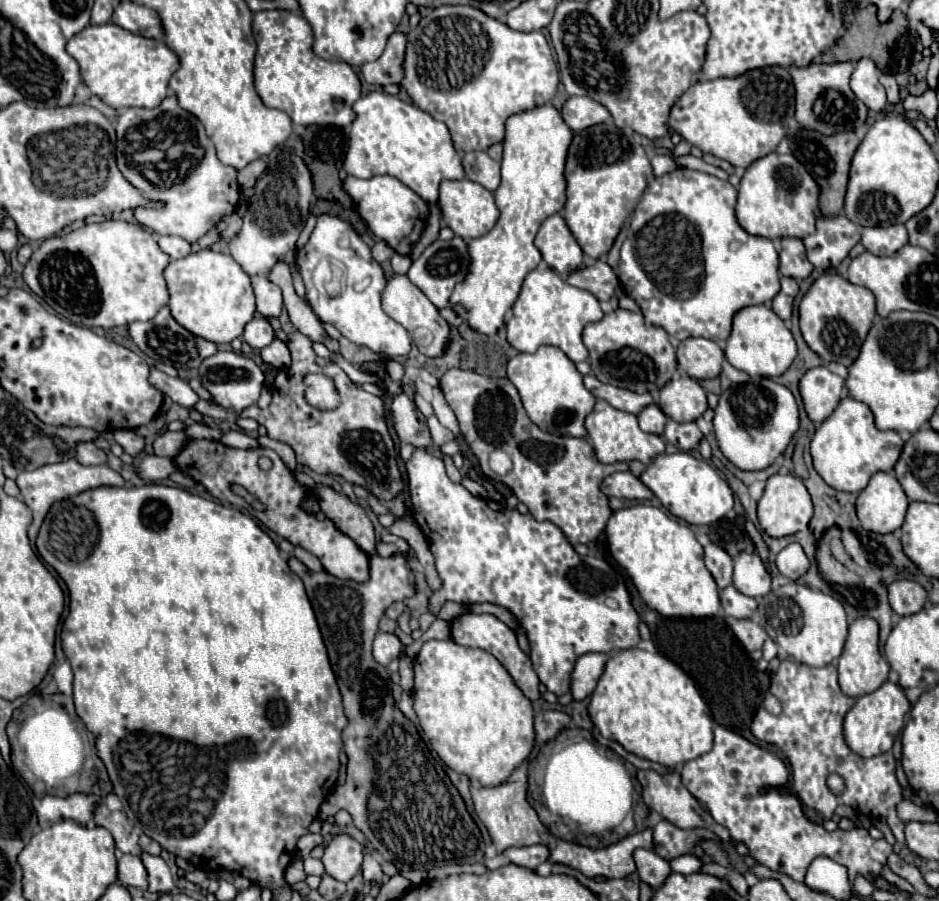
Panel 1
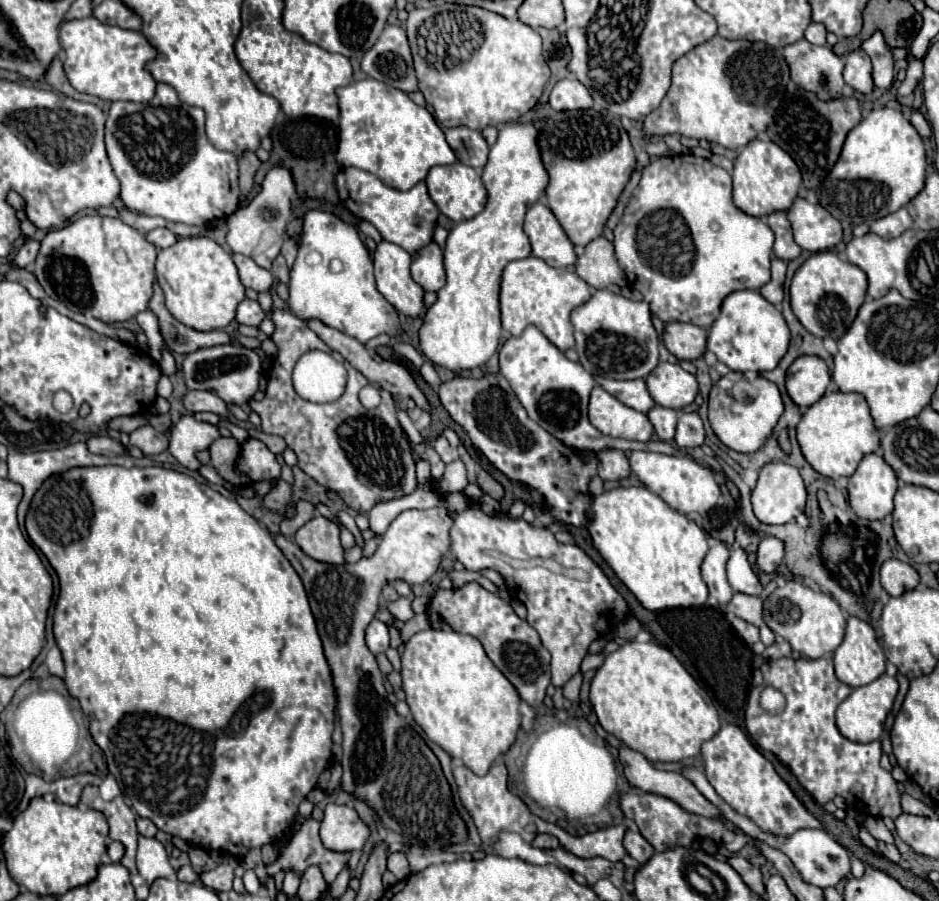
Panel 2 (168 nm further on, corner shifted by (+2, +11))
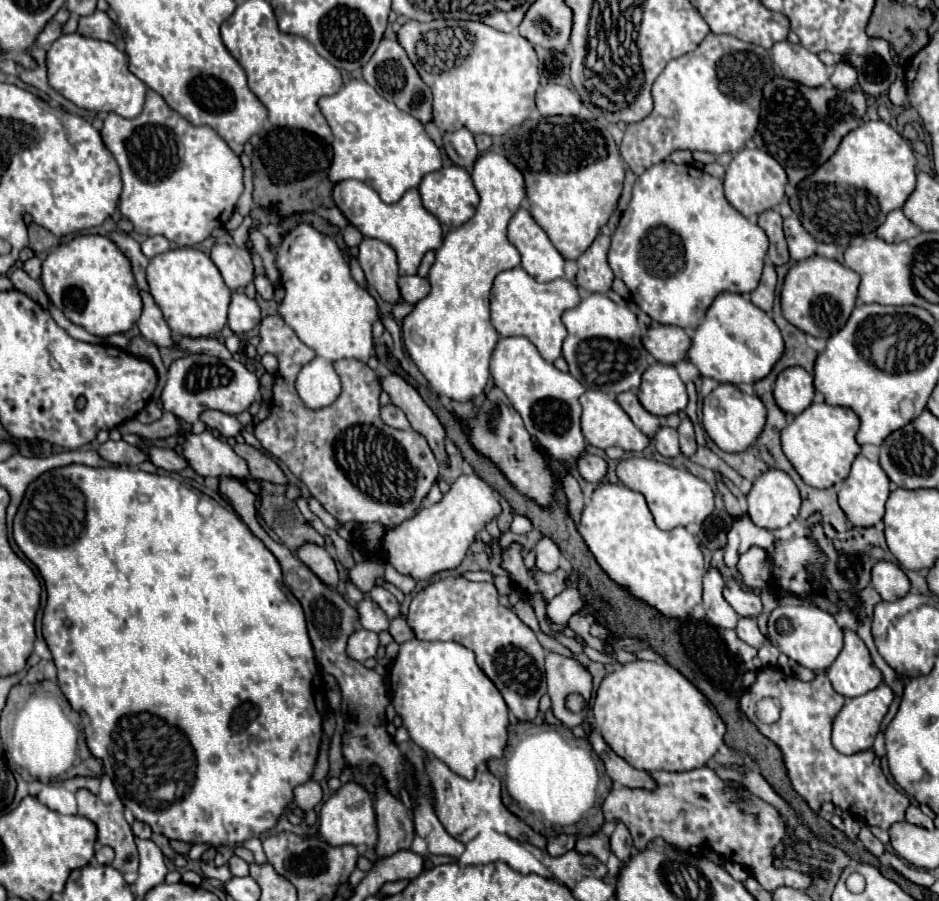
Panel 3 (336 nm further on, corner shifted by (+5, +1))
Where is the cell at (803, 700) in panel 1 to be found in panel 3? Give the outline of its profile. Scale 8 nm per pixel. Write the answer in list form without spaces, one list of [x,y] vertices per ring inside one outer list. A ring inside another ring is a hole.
[[[762,667],[756,683],[742,695],[740,709],[758,727],[762,735],[774,741],[784,757],[784,765],[794,791],[810,805],[814,813],[820,811],[822,803],[832,801],[836,807],[864,819],[868,825],[888,831],[894,823],[904,821],[904,811],[910,805],[908,797],[896,791],[882,769],[874,763],[874,751],[860,751],[854,755],[842,755],[830,741],[832,721],[840,713],[844,697],[834,691],[824,671],[818,671],[812,681],[800,681],[798,677],[786,677],[776,667]],[[762,697],[774,697],[782,705],[782,715],[776,723],[764,725],[756,719],[756,701]]]

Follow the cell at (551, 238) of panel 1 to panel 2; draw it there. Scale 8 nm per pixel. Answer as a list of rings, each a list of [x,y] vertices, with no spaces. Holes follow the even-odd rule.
[[[533,203],[525,213],[523,229],[531,241],[533,255],[543,259],[547,265],[569,267],[577,261],[573,243],[547,205]]]

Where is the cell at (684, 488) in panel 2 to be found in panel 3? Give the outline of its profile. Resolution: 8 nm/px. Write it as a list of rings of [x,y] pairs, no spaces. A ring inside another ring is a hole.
[[[630,457],[618,463],[616,475],[628,489],[638,491],[646,497],[652,517],[660,529],[674,529],[674,527],[686,527],[688,523],[702,523],[714,511],[712,487],[684,467],[678,469],[656,459]]]

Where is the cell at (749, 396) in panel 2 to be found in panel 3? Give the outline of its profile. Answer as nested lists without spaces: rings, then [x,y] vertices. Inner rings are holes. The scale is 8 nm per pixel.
[[[722,383],[716,387],[706,399],[704,399],[704,429],[708,437],[726,453],[742,453],[746,451],[758,437],[760,431],[764,429],[766,423],[766,411],[764,403],[756,399],[756,395],[746,395],[742,393],[736,385]]]

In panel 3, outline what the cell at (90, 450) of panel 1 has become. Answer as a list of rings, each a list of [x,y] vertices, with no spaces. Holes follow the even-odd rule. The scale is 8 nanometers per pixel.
[[[122,439],[106,441],[104,445],[98,447],[98,455],[112,465],[134,465],[136,467],[138,463],[146,461],[146,455],[138,447],[132,447],[132,445],[124,443]]]

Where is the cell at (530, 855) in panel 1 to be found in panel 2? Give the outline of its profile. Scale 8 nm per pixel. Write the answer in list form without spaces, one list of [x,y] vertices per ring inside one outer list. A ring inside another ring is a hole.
[[[537,835],[533,845],[541,847],[541,849],[557,849],[559,847],[559,839],[553,837],[553,835]]]

